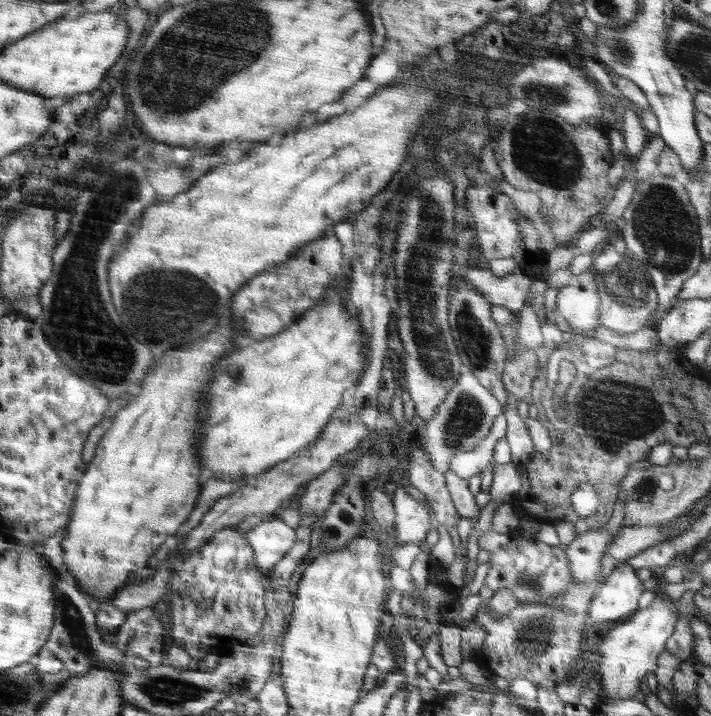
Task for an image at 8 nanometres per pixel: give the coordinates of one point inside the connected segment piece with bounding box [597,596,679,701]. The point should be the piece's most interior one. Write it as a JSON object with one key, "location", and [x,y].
{"location":[629,652]}

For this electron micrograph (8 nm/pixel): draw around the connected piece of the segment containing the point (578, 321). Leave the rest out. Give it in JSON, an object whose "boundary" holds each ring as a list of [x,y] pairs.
{"boundary":[[[589,267],[586,271],[578,275],[573,275],[569,283],[560,290],[556,298],[556,306],[554,309],[558,311],[560,317],[566,320],[574,329],[574,333],[582,333],[583,335],[592,336],[592,332],[596,328],[600,328],[600,307],[597,302],[597,286],[594,285],[594,269]]]}

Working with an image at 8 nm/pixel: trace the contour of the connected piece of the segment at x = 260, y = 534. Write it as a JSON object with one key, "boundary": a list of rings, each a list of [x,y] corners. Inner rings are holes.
{"boundary":[[[273,515],[258,518],[252,527],[246,532],[246,540],[254,554],[255,564],[266,577],[296,543],[295,530]]]}

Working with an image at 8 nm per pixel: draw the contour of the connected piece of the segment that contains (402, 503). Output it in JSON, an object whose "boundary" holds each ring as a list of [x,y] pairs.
{"boundary":[[[398,485],[394,492],[393,508],[395,528],[388,534],[394,535],[399,543],[425,540],[432,518],[428,506],[414,500],[406,489]]]}

